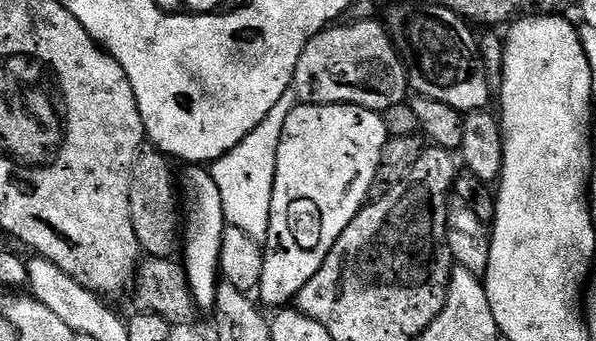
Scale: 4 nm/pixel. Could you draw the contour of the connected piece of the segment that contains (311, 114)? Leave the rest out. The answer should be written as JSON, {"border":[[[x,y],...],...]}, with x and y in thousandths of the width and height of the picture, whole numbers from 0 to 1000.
{"border":[[[503,305],[487,331],[483,352],[477,352],[477,387],[470,399],[470,434],[463,446],[463,516],[456,551],[456,610],[453,613],[450,692],[443,713],[443,809],[436,809],[436,833],[431,845],[431,859],[440,862],[436,886],[441,900],[485,900],[498,877],[500,859],[510,845],[510,833],[517,833],[517,821],[523,821],[523,809],[530,809],[530,798],[537,798],[550,739],[564,716],[564,704],[570,704],[577,669],[584,669],[584,657],[591,657],[594,636],[604,625],[609,604],[616,601],[617,584],[622,578],[624,548],[634,531],[634,484],[648,431],[649,402],[648,367],[639,331],[633,323],[612,323],[602,311],[515,311]]]}

